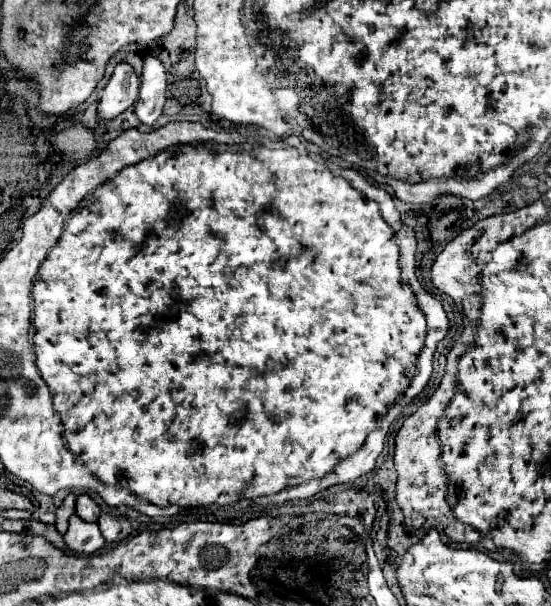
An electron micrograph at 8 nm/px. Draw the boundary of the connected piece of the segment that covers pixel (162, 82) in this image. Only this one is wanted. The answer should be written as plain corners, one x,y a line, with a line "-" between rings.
146,56
144,72
140,76
140,96
136,102
136,116
142,124
152,126
162,116
166,92
166,72
158,58

